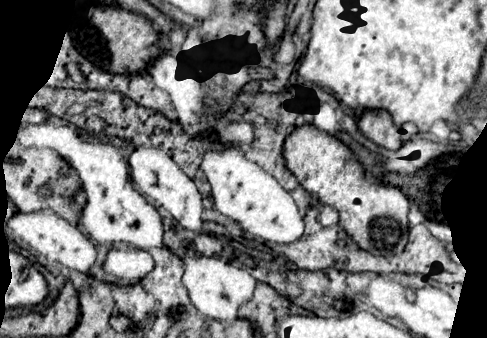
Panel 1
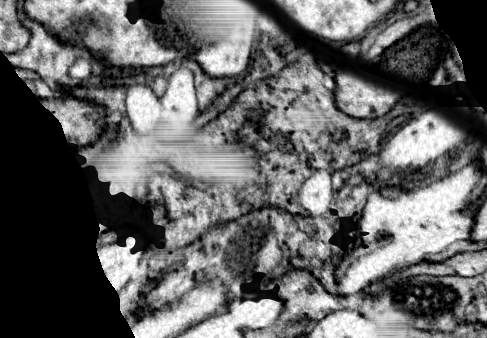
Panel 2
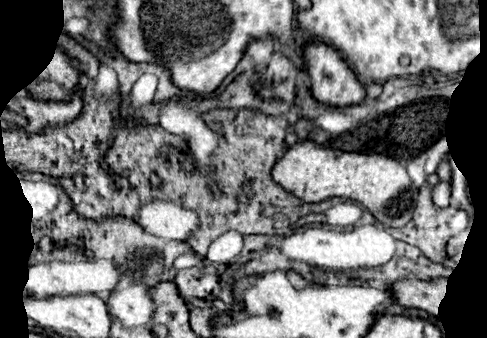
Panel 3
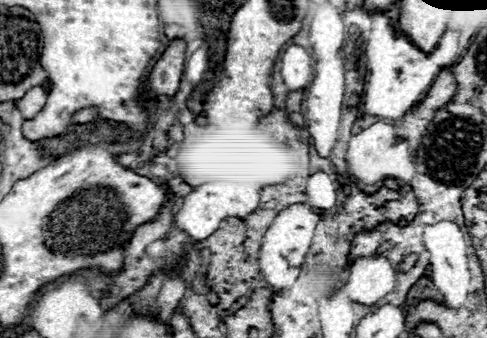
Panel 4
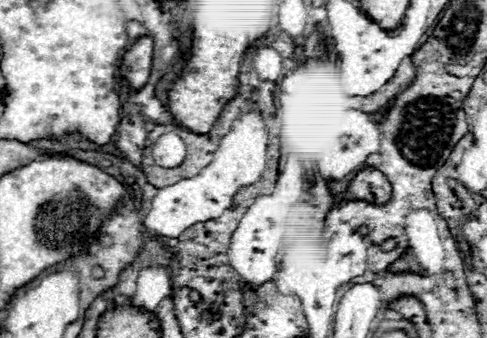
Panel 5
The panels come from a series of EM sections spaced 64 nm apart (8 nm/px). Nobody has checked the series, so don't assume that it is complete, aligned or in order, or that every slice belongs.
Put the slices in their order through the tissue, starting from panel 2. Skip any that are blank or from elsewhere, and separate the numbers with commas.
2, 3, 4, 5, 1

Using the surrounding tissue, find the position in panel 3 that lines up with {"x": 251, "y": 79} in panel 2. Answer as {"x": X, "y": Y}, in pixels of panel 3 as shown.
{"x": 206, "y": 108}

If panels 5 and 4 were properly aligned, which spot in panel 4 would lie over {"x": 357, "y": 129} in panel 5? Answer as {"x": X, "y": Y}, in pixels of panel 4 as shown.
{"x": 384, "y": 144}

